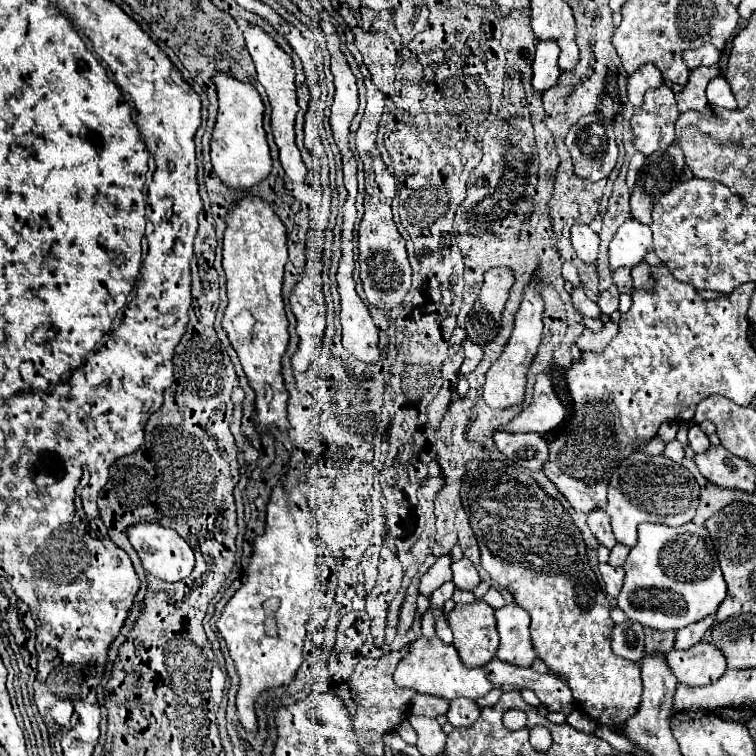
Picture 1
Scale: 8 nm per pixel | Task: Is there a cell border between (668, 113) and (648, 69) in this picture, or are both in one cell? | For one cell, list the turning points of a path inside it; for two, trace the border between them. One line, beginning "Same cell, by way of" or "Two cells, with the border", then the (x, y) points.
Two cells, with the border (635, 110), (638, 110), (641, 107), (641, 104), (644, 100), (644, 95), (649, 90), (657, 89), (658, 87), (661, 87), (664, 84)

